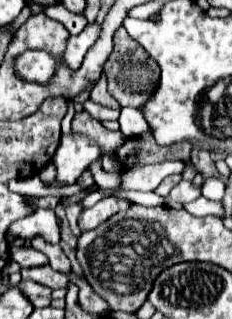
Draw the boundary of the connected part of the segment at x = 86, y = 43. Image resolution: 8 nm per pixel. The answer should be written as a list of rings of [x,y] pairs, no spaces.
[[[90,23],[80,35],[68,39],[68,45],[66,45],[66,51],[64,51],[62,59],[68,63],[70,69],[80,69],[80,65],[84,61],[84,55],[94,45],[94,41],[98,39],[98,33],[100,33],[100,25]]]

